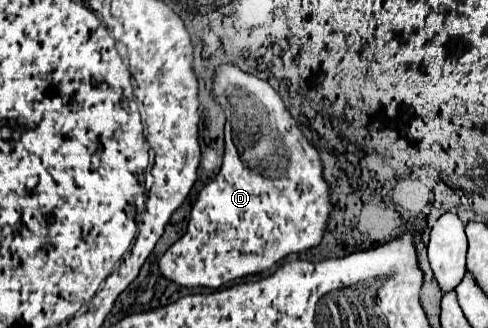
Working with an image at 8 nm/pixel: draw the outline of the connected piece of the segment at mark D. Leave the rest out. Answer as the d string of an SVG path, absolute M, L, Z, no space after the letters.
M223 63L213 71L211 95L227 115L223 167L217 177L201 189L199 199L191 211L187 233L165 251L159 267L167 279L183 287L217 289L237 277L271 269L289 253L299 253L319 245L331 205L329 187L321 177L321 161L317 149L307 143L303 133L297 129L295 119L287 113L279 93L267 81L241 71L237 65Z

